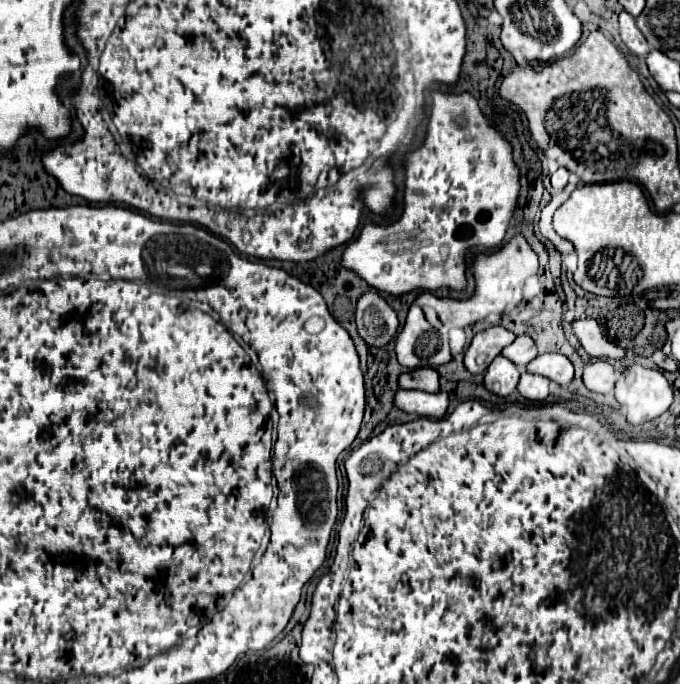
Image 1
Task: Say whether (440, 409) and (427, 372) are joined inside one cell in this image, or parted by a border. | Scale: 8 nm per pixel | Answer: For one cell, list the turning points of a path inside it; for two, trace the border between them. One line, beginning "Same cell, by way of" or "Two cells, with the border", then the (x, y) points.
Two cells, with the border (399, 388), (427, 391), (428, 393), (437, 393), (440, 390)

